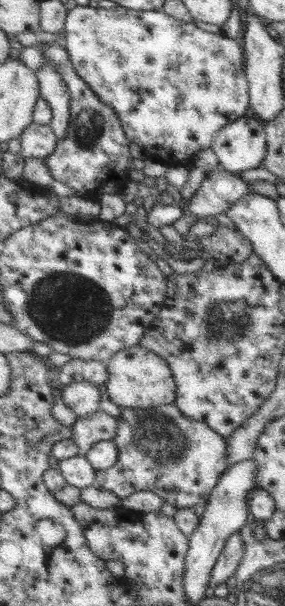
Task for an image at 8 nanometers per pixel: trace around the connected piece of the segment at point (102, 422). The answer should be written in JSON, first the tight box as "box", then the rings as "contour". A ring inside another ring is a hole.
{"box":[71,411,117,457],"contour":[[[105,411],[91,413],[83,419],[76,419],[71,427],[73,441],[79,447],[78,457],[87,456],[89,449],[98,441],[113,440],[117,433],[117,418]]]}

